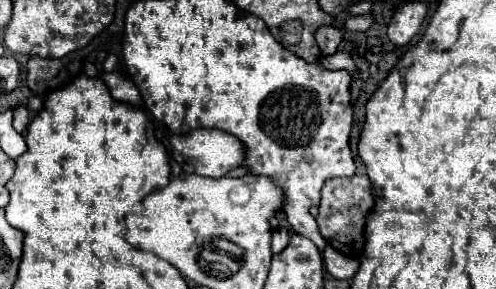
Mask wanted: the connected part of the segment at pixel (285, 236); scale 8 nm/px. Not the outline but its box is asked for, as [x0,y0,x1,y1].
[271,227,289,253]

